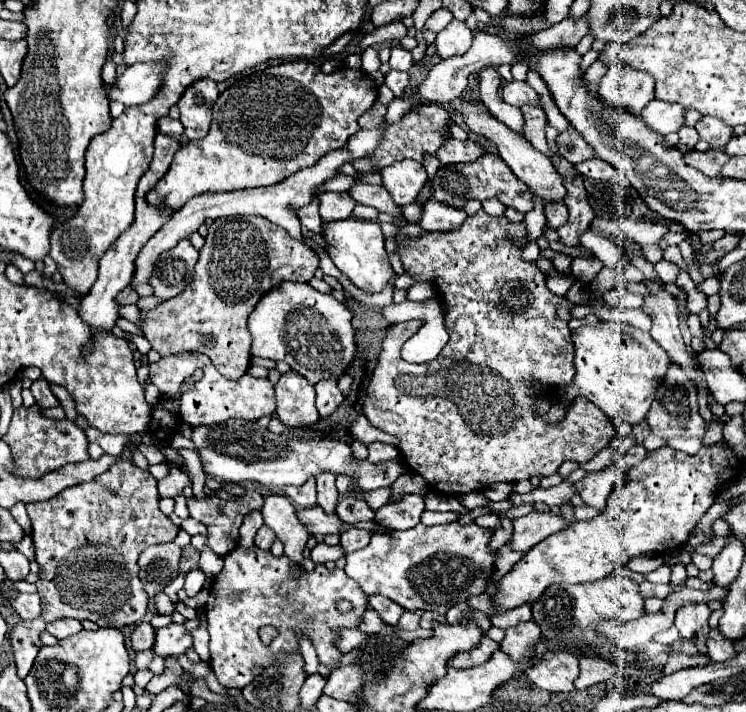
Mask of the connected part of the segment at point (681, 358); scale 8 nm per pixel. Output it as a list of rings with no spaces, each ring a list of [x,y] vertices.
[[[642,280],[648,288],[644,296],[642,310],[652,318],[652,338],[668,352],[668,356],[678,362],[684,370],[692,364],[698,364],[694,358],[686,354],[686,346],[682,342],[682,334],[678,328],[678,300],[672,296],[662,282],[658,280]]]

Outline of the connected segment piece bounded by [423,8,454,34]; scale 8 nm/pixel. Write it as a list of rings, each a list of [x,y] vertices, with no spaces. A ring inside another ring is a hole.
[[[440,8],[427,19],[423,29],[429,29],[437,34],[443,30],[453,20],[453,18],[454,16],[452,12]]]

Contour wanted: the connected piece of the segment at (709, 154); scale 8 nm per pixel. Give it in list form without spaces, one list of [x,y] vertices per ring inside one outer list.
[[[706,150],[706,152],[684,152],[684,162],[692,168],[698,168],[700,172],[704,172],[706,176],[718,176],[720,168],[728,162],[728,154],[724,150]]]

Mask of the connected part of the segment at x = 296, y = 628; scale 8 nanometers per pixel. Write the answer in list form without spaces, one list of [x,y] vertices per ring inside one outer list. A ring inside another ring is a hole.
[[[236,546],[224,556],[224,568],[214,578],[210,598],[204,606],[210,632],[210,668],[220,684],[244,688],[266,670],[266,666],[272,666],[278,660],[278,654],[300,654],[298,636],[304,634],[312,640],[318,662],[326,670],[334,670],[344,656],[336,646],[340,632],[346,628],[358,630],[366,606],[368,598],[362,594],[358,582],[348,578],[340,568],[328,570],[324,564],[316,564],[314,570],[308,572],[286,554],[278,558],[270,550]],[[296,572],[300,572],[300,576],[294,576]],[[338,598],[350,600],[354,610],[340,614],[336,610]],[[266,624],[278,630],[278,636],[268,646],[262,644],[258,636],[258,630]]]

